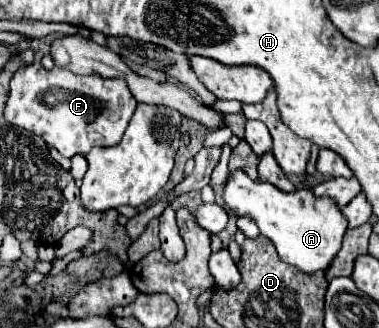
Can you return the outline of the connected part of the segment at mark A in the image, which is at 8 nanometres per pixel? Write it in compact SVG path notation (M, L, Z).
M235 169L225 183L223 201L237 213L237 217L251 215L261 235L275 245L279 257L303 273L325 271L341 251L347 219L341 215L339 207L331 203L331 199L319 199L311 193L311 189L285 193L267 181L253 181L243 169Z

